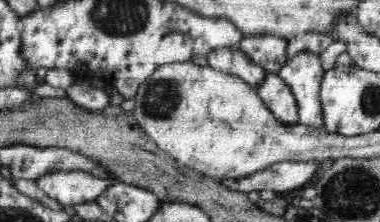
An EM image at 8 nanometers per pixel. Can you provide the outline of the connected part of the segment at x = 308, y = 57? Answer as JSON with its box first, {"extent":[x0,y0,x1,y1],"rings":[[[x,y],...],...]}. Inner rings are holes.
{"extent":[278,52,324,128],"rings":[[[300,52],[296,58],[288,60],[278,72],[294,95],[299,122],[310,128],[324,127],[320,92],[323,74],[319,55],[307,52]]]}

